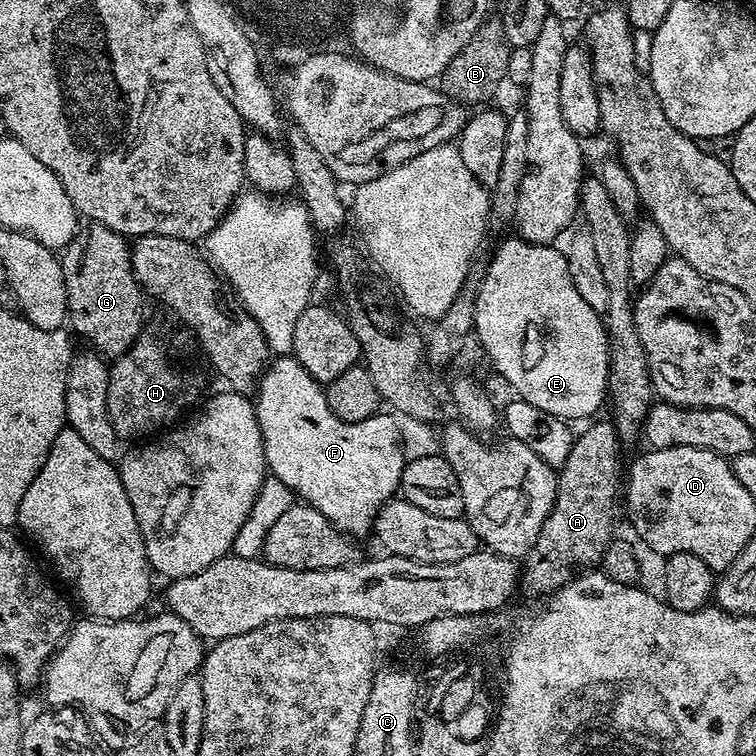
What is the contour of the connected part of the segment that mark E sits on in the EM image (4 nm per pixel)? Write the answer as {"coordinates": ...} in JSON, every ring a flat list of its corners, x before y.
{"coordinates":[[511,239,497,246,488,269,480,276,473,311,475,339,480,339,489,362,519,399,569,422,587,421,603,404,605,407,608,395,608,335,601,313,590,310,578,294,574,278,570,278,568,257,559,247]]}

